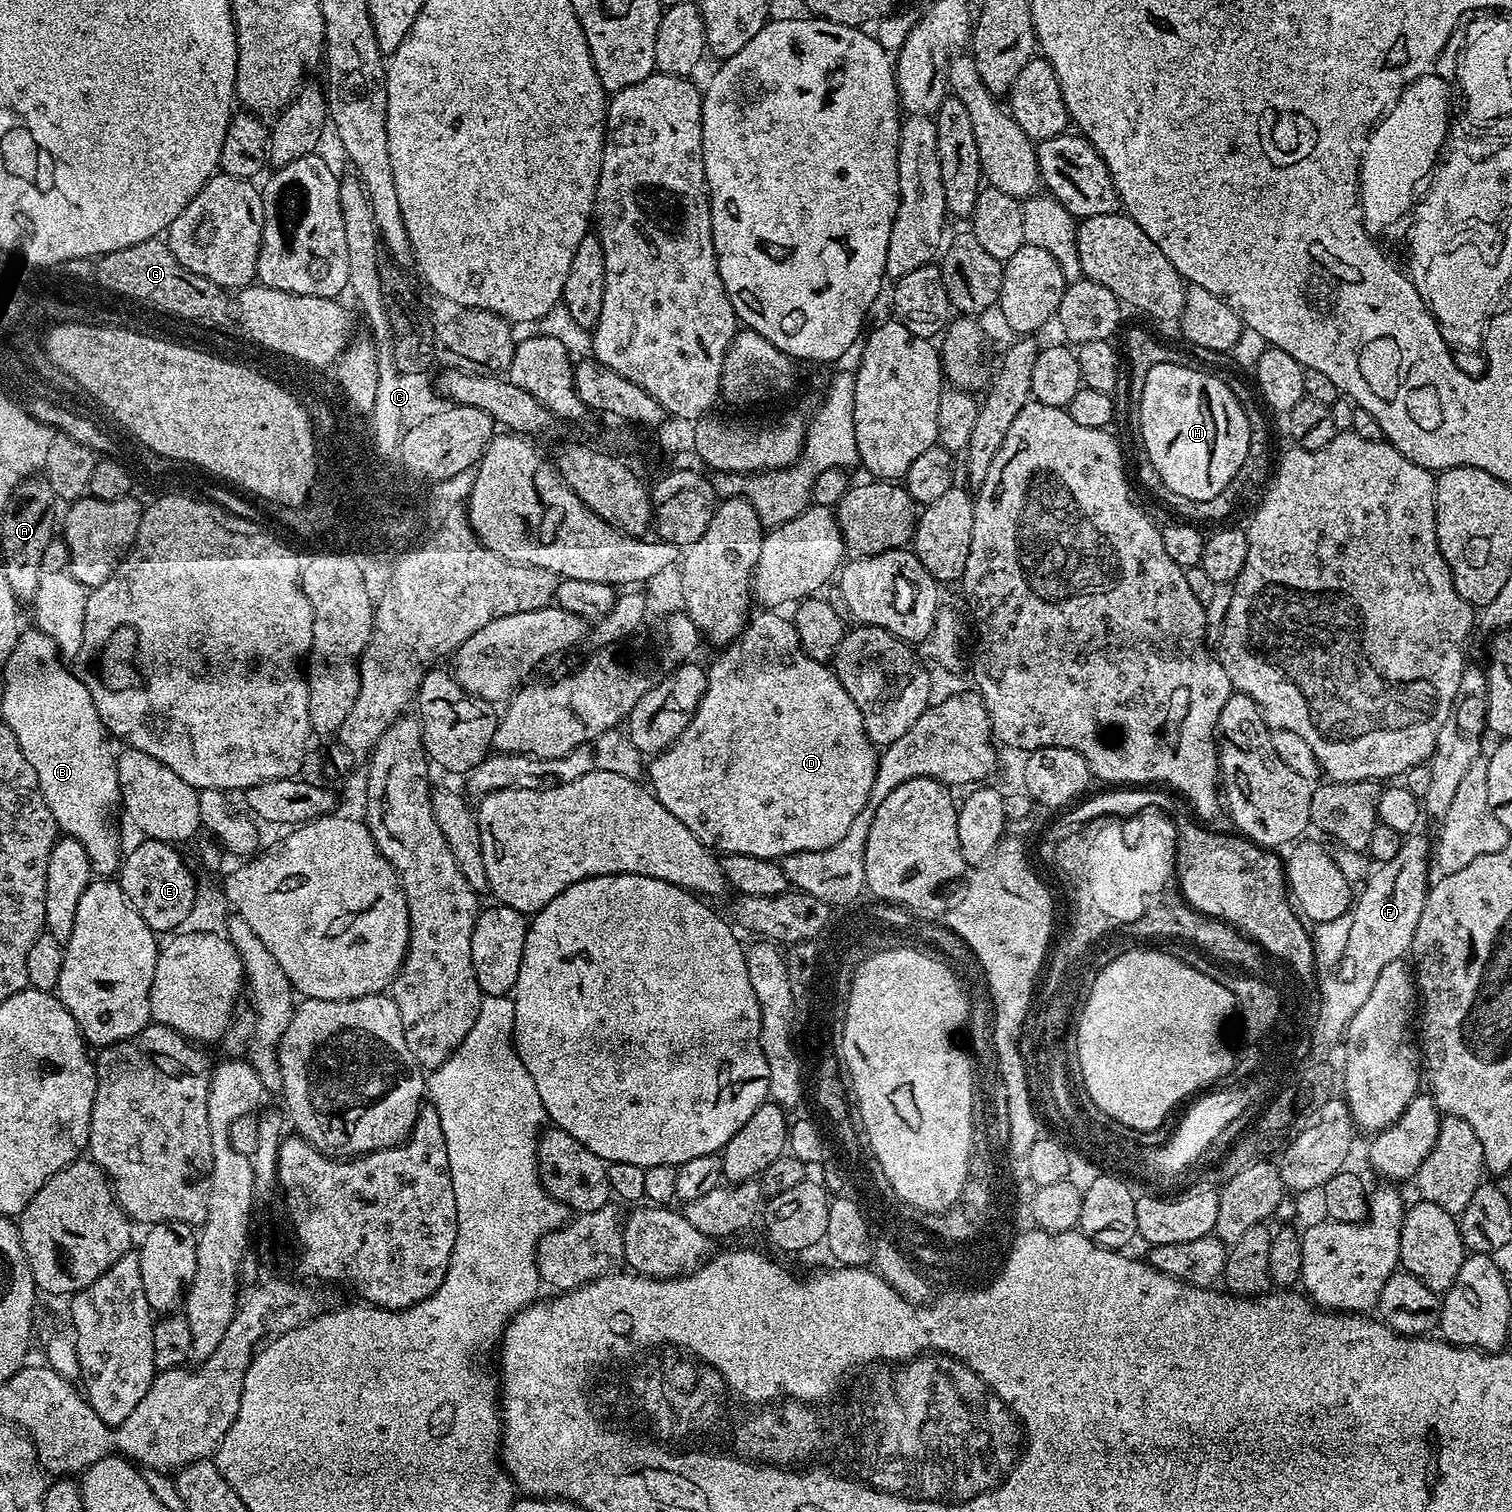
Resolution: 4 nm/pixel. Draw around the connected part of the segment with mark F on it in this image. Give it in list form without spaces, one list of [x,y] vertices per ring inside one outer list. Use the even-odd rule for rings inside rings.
[[[1417,830],[1409,832],[1404,836],[1402,846],[1398,850],[1398,854],[1390,861],[1381,863],[1362,884],[1358,895],[1355,897],[1354,903],[1350,909],[1352,921],[1350,922],[1350,939],[1346,941],[1346,950],[1342,950],[1342,954],[1356,954],[1356,978],[1350,978],[1350,982],[1344,982],[1340,986],[1340,1008],[1332,1010],[1328,1014],[1328,1024],[1324,1027],[1328,1028],[1330,1034],[1338,1034],[1343,1037],[1348,1030],[1348,1024],[1354,1018],[1354,1014],[1358,1012],[1362,1006],[1362,1002],[1366,1002],[1366,998],[1370,996],[1370,990],[1374,988],[1374,981],[1378,978],[1378,974],[1382,974],[1382,966],[1395,960],[1404,960],[1409,955],[1412,939],[1414,938],[1414,930],[1418,930],[1418,918],[1422,918],[1422,906],[1428,897],[1428,889],[1430,887],[1430,879],[1428,880],[1428,868],[1430,872],[1430,840],[1422,834],[1423,831]]]

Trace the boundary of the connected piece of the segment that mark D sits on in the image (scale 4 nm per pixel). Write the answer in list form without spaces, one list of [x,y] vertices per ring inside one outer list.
[[[760,610],[757,616],[755,613],[741,635],[719,653],[721,656],[712,665],[707,665],[706,694],[702,694],[694,718],[666,751],[655,753],[646,764],[646,780],[652,795],[658,798],[658,802],[662,802],[662,806],[666,806],[666,810],[670,810],[670,814],[674,814],[674,818],[683,822],[690,834],[720,854],[750,854],[754,858],[779,861],[794,852],[827,850],[834,846],[834,842],[842,842],[854,818],[858,818],[858,814],[862,814],[862,810],[868,807],[870,790],[874,786],[874,774],[878,770],[878,748],[866,734],[862,714],[858,706],[854,706],[854,698],[846,694],[842,682],[838,682],[835,671],[827,663],[804,653],[800,648],[795,623],[780,614],[776,610]]]

